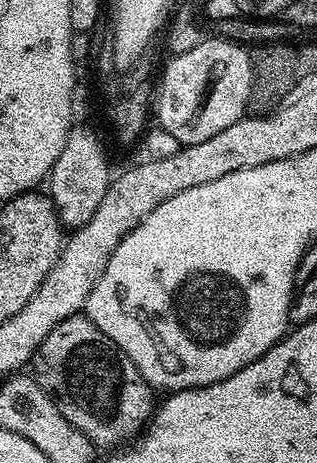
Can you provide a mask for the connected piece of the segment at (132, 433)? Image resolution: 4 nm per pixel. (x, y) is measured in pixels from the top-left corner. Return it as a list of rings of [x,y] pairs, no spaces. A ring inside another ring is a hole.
[[[77,315],[66,319],[62,323],[58,323],[58,327],[54,327],[54,331],[50,331],[50,335],[46,335],[46,339],[40,345],[34,358],[34,376],[36,381],[44,388],[44,392],[52,398],[53,403],[58,407],[58,411],[63,415],[74,428],[82,431],[82,435],[86,435],[92,441],[93,445],[103,447],[103,445],[116,445],[112,447],[120,447],[125,443],[131,442],[133,439],[139,438],[145,432],[146,426],[151,422],[154,412],[154,390],[151,385],[145,381],[144,377],[136,370],[134,363],[130,363],[110,344],[107,337],[101,335],[94,327],[94,323],[89,321],[87,316]]]

